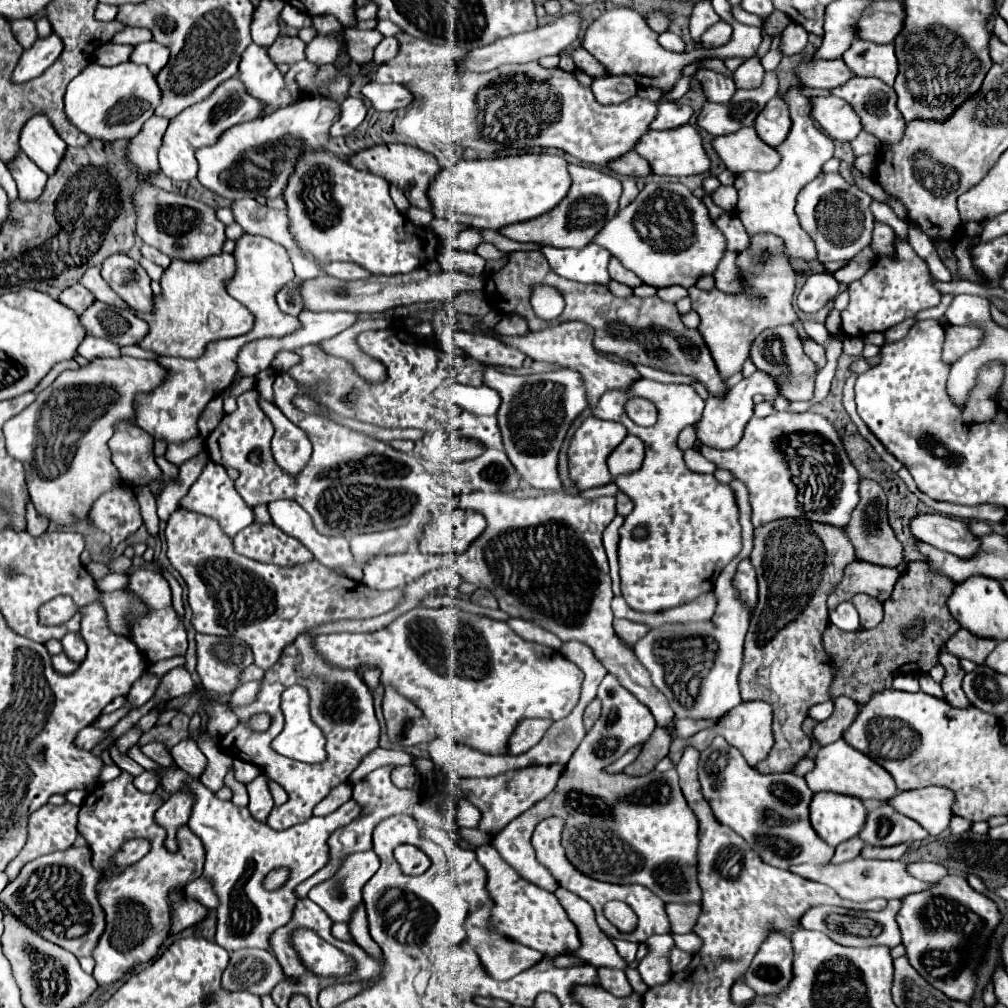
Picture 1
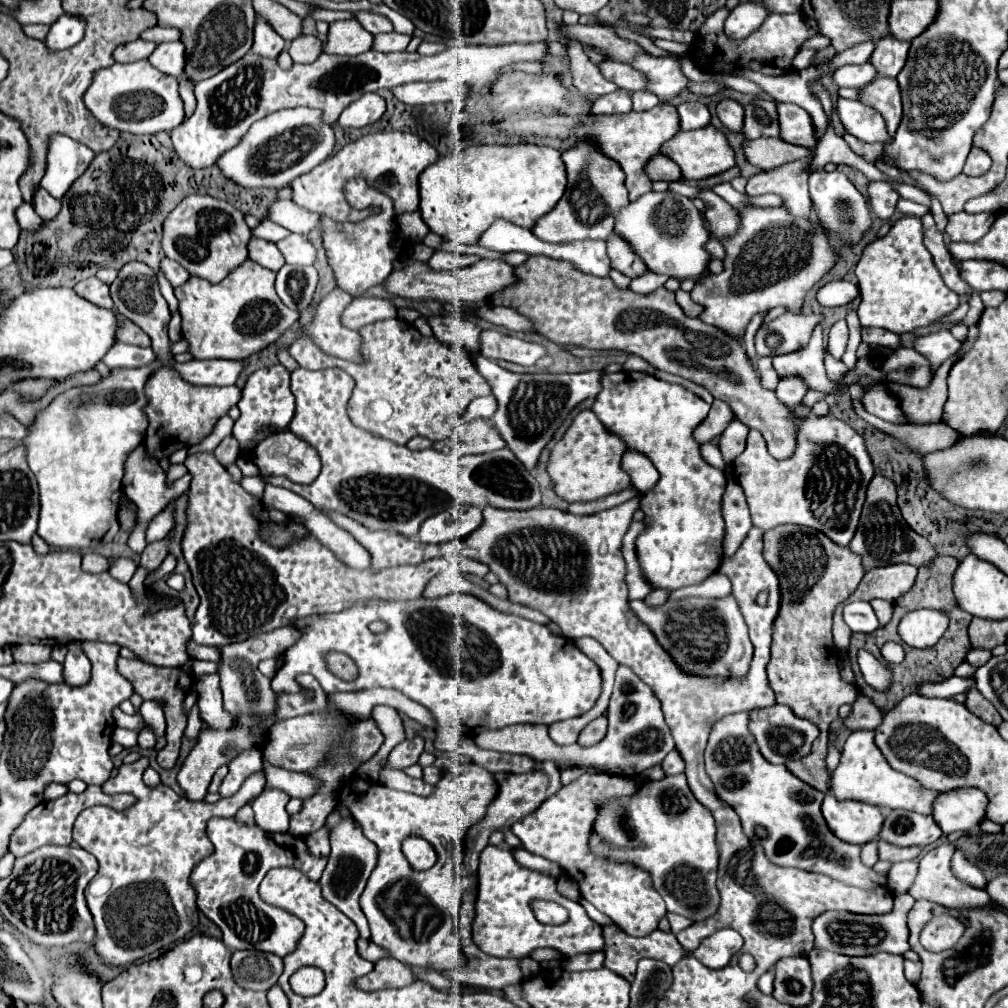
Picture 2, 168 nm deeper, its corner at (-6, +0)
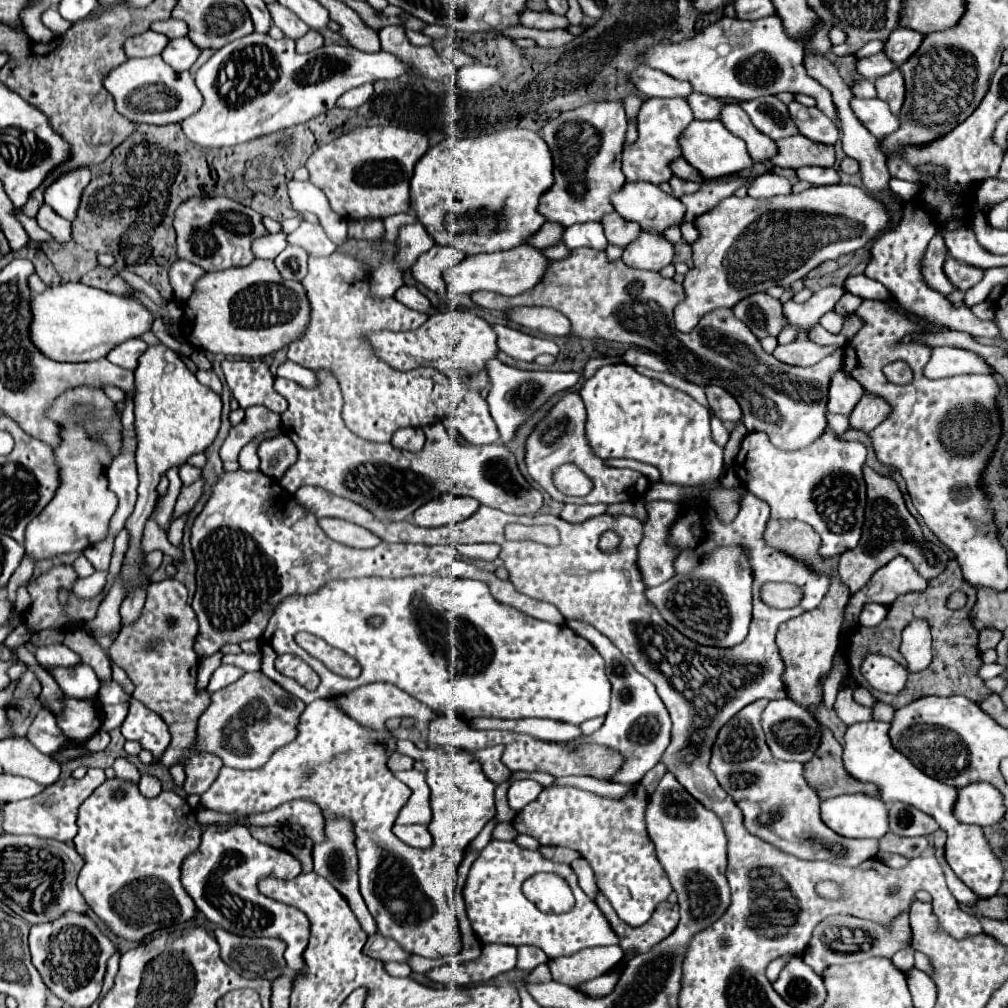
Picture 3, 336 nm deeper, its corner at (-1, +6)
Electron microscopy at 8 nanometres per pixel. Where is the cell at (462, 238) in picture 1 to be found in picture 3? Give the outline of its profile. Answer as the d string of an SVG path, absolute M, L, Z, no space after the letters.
M599 222L569 226L563 232L561 242L571 250L581 248L581 246L587 246L587 248L593 248L593 250L605 250L607 248L607 238L603 236L603 226Z

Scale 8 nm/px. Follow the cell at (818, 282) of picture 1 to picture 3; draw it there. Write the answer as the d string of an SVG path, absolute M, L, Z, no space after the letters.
M863 274L849 276L843 282L843 290L851 292L855 296L861 296L863 300L891 300L891 296L883 284L879 284L877 280L871 280Z

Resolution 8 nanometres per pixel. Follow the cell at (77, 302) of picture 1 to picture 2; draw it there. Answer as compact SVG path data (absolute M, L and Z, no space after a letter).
M88 278L88 280L82 280L74 286L74 290L86 298L86 300L92 300L92 304L96 306L104 306L104 308L114 308L114 302L110 298L110 292L108 292L108 284L104 284L102 280L98 278Z

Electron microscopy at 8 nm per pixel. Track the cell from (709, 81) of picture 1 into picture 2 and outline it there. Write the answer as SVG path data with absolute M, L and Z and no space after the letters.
M722 100L716 108L720 122L730 130L730 132L742 132L744 126L744 108L734 102L734 100Z

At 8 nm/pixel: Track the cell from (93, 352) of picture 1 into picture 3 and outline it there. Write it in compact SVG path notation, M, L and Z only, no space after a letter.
M131 338L131 340L115 346L115 350L111 350L111 354L107 354L107 360L117 364L117 366L121 366L121 368L135 370L137 368L137 360L139 360L139 356L145 350L147 350L147 344L143 344L137 338Z

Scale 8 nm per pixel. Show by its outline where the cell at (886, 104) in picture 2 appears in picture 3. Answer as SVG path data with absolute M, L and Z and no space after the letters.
M895 68L891 74L885 74L883 78L877 78L875 88L877 88L877 98L887 102L889 110L893 114L899 114L899 108L901 108L903 96L905 96L903 76L901 76L899 68Z

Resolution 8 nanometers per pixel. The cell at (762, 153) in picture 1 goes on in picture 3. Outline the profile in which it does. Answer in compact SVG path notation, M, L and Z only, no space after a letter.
M793 134L791 138L781 138L775 142L779 146L779 154L771 158L775 166L781 168L801 168L801 166L833 166L835 150L833 146L811 142L801 134Z

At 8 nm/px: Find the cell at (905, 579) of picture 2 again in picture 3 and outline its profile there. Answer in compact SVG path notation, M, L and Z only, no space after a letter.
M899 556L891 560L887 566L879 568L871 576L871 582L867 582L863 590L855 592L849 598L847 610L843 616L841 634L849 634L857 628L857 618L859 618L863 604L869 604L869 602L891 604L899 594L907 594L913 590L925 590L925 586L927 586L927 580L917 574L917 570L907 558Z

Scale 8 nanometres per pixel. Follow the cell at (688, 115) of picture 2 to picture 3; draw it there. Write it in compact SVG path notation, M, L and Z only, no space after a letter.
M697 92L687 96L687 104L691 106L693 116L697 120L715 120L715 118L719 118L721 108L725 106L725 102L711 98L711 96L705 96L705 94L697 94Z

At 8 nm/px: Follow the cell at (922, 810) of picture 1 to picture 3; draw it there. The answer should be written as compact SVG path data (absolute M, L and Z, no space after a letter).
M987 782L959 788L955 802L955 818L959 818L959 822L973 824L973 820L977 820L975 826L991 826L1003 820L1005 810L1001 792Z

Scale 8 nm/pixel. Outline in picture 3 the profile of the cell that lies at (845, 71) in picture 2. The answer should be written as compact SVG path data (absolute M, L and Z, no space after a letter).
M883 52L873 54L873 56L867 56L867 58L859 58L855 66L857 66L859 74L865 76L867 80L875 80L875 78L885 76L891 70L895 70L895 64Z

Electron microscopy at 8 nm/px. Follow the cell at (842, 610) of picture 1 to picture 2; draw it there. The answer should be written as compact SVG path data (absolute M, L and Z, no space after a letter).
M850 602L844 606L844 620L852 632L872 632L880 626L870 602Z

